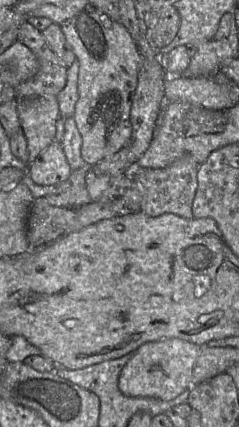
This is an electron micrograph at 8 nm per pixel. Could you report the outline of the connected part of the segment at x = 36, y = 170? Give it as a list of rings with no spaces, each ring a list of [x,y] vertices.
[[[55,140],[28,167],[32,180],[43,186],[60,185],[71,173],[62,144]]]

